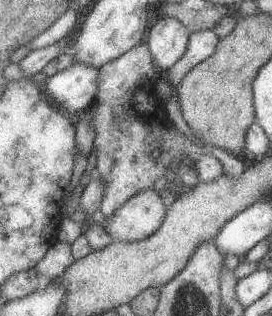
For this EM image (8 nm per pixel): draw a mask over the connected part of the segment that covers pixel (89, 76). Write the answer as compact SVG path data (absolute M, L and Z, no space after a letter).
M72 64L48 76L42 84L44 93L60 107L75 114L90 108L95 99L99 71L84 64Z

